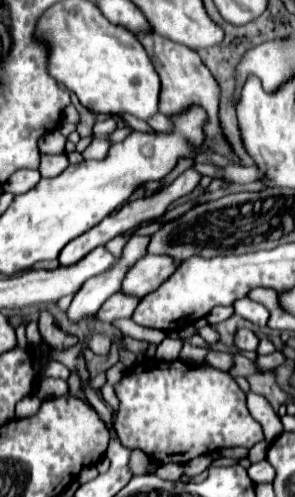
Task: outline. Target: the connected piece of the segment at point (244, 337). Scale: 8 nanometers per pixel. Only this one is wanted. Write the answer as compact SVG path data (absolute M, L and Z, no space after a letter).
M246 328L238 330L236 336L234 336L234 340L236 340L236 346L242 352L256 352L258 350L258 344L260 344L260 340L256 338L256 334L252 330L246 330Z

